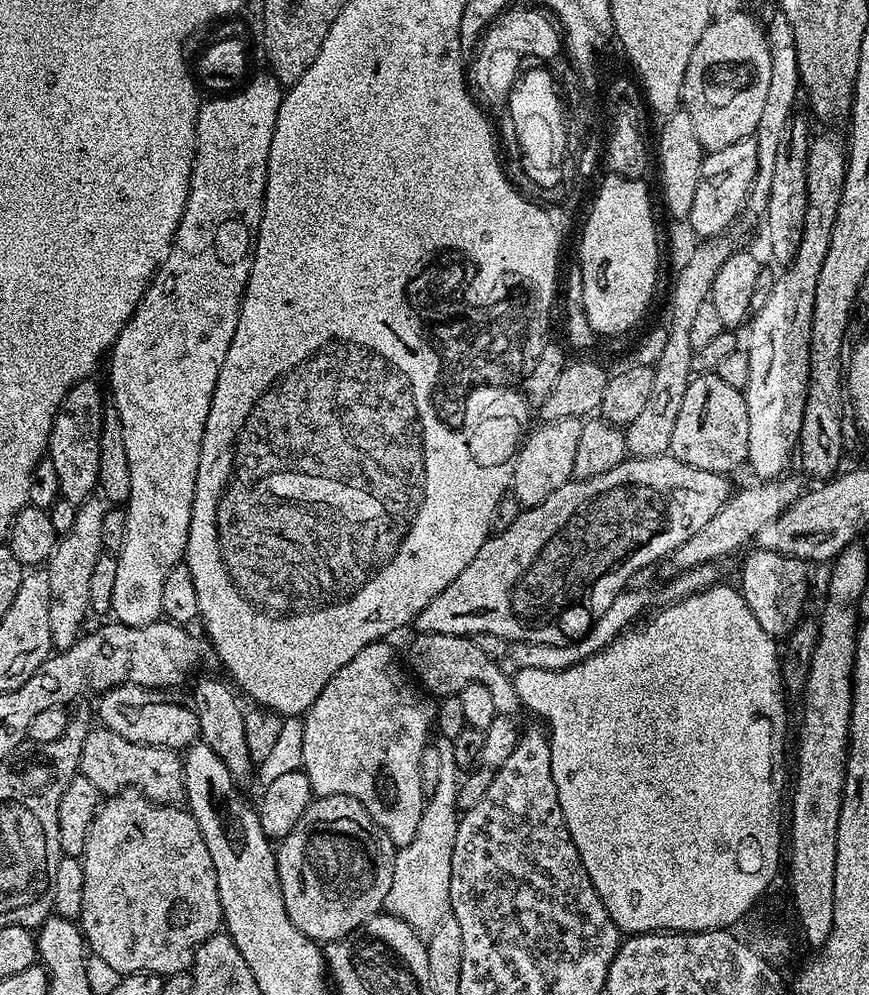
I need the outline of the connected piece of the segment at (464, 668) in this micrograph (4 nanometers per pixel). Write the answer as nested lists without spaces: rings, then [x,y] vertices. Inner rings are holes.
[[[422,632],[413,635],[413,637],[413,640],[408,644],[406,664],[411,675],[415,677],[419,687],[425,693],[440,698],[446,692],[444,684],[456,684],[455,686],[481,684],[486,686],[486,690],[490,690],[491,696],[494,697],[494,706],[497,713],[516,714],[516,711],[521,711],[520,695],[514,690],[512,676],[509,673],[504,673],[492,661],[491,654],[480,645],[483,643],[477,642],[470,636],[434,634],[433,632]]]

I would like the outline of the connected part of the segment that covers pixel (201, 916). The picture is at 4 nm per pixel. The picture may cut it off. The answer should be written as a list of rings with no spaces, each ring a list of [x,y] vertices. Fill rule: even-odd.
[[[126,788],[122,792],[109,795],[101,803],[94,822],[90,826],[88,841],[82,853],[86,886],[82,890],[82,914],[78,921],[80,931],[84,934],[91,955],[102,958],[112,969],[118,970],[121,976],[129,976],[135,972],[153,972],[162,977],[187,973],[196,963],[196,951],[214,933],[221,931],[224,911],[218,898],[218,878],[214,870],[214,861],[210,859],[210,850],[206,850],[206,842],[202,838],[202,830],[198,830],[198,822],[184,806],[170,804],[154,804],[135,788]]]

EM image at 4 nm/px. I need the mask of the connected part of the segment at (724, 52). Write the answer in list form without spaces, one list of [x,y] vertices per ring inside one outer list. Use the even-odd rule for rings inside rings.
[[[742,11],[738,14],[715,17],[712,23],[706,26],[706,34],[702,34],[702,38],[698,38],[698,46],[694,46],[694,54],[690,54],[690,66],[686,66],[686,78],[682,82],[682,94],[680,95],[682,108],[683,111],[690,114],[690,119],[694,121],[694,131],[697,132],[698,142],[704,147],[705,153],[717,152],[718,150],[723,150],[725,146],[734,146],[734,142],[742,142],[743,140],[755,137],[756,127],[760,119],[762,119],[762,109],[764,103],[766,103],[766,93],[770,91],[772,59],[768,49],[765,25],[761,21],[759,24],[754,17],[748,15],[747,11]]]

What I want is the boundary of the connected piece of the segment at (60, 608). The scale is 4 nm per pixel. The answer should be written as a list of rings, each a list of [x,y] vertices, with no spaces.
[[[93,498],[76,508],[74,526],[68,533],[61,535],[56,542],[54,554],[48,559],[46,571],[50,578],[50,634],[52,647],[66,650],[74,646],[82,635],[80,627],[90,616],[90,578],[98,558],[104,552],[102,546],[102,518],[106,511],[103,499]]]

